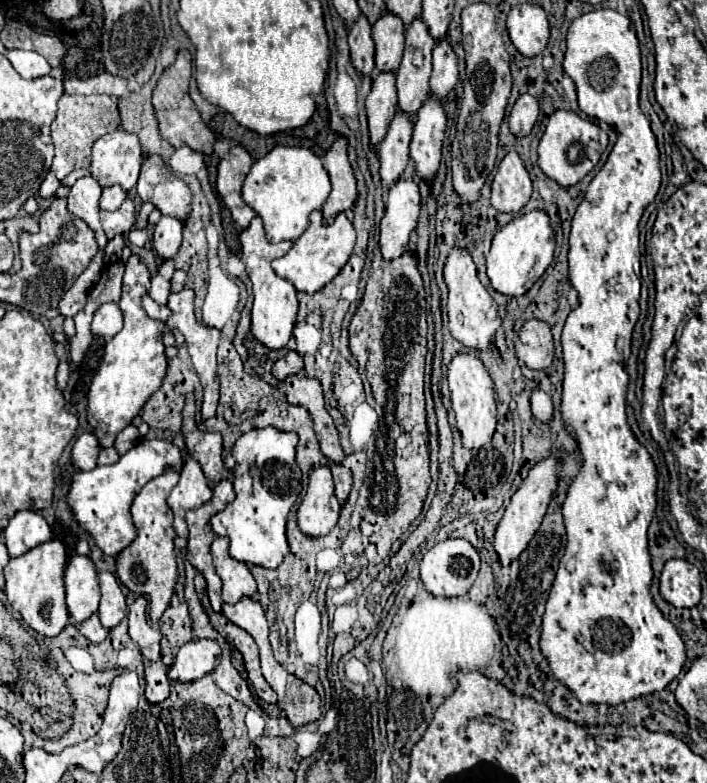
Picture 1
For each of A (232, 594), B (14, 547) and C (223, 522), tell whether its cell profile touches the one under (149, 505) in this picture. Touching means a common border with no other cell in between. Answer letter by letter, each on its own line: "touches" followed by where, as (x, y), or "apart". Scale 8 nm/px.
A: apart
B: apart
C: apart

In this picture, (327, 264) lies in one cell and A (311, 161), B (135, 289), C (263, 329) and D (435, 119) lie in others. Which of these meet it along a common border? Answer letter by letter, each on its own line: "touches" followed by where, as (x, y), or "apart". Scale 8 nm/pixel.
A: touches (308, 224)
B: apart
C: touches (278, 275)
D: apart

